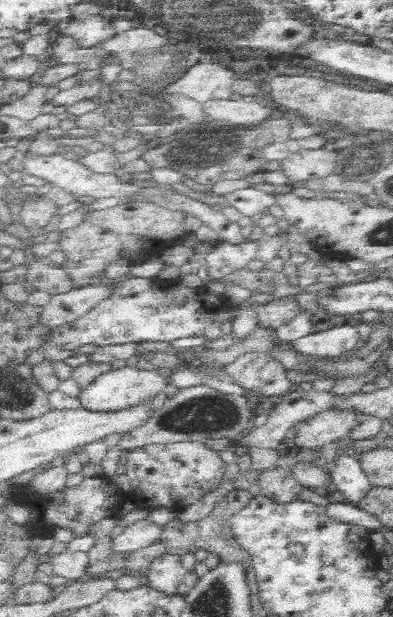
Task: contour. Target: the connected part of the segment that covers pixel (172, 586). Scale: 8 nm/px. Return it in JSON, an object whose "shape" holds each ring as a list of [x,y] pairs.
{"shape":[[[162,555],[154,559],[144,582],[166,594],[176,594],[178,583],[187,572],[178,555]]]}

